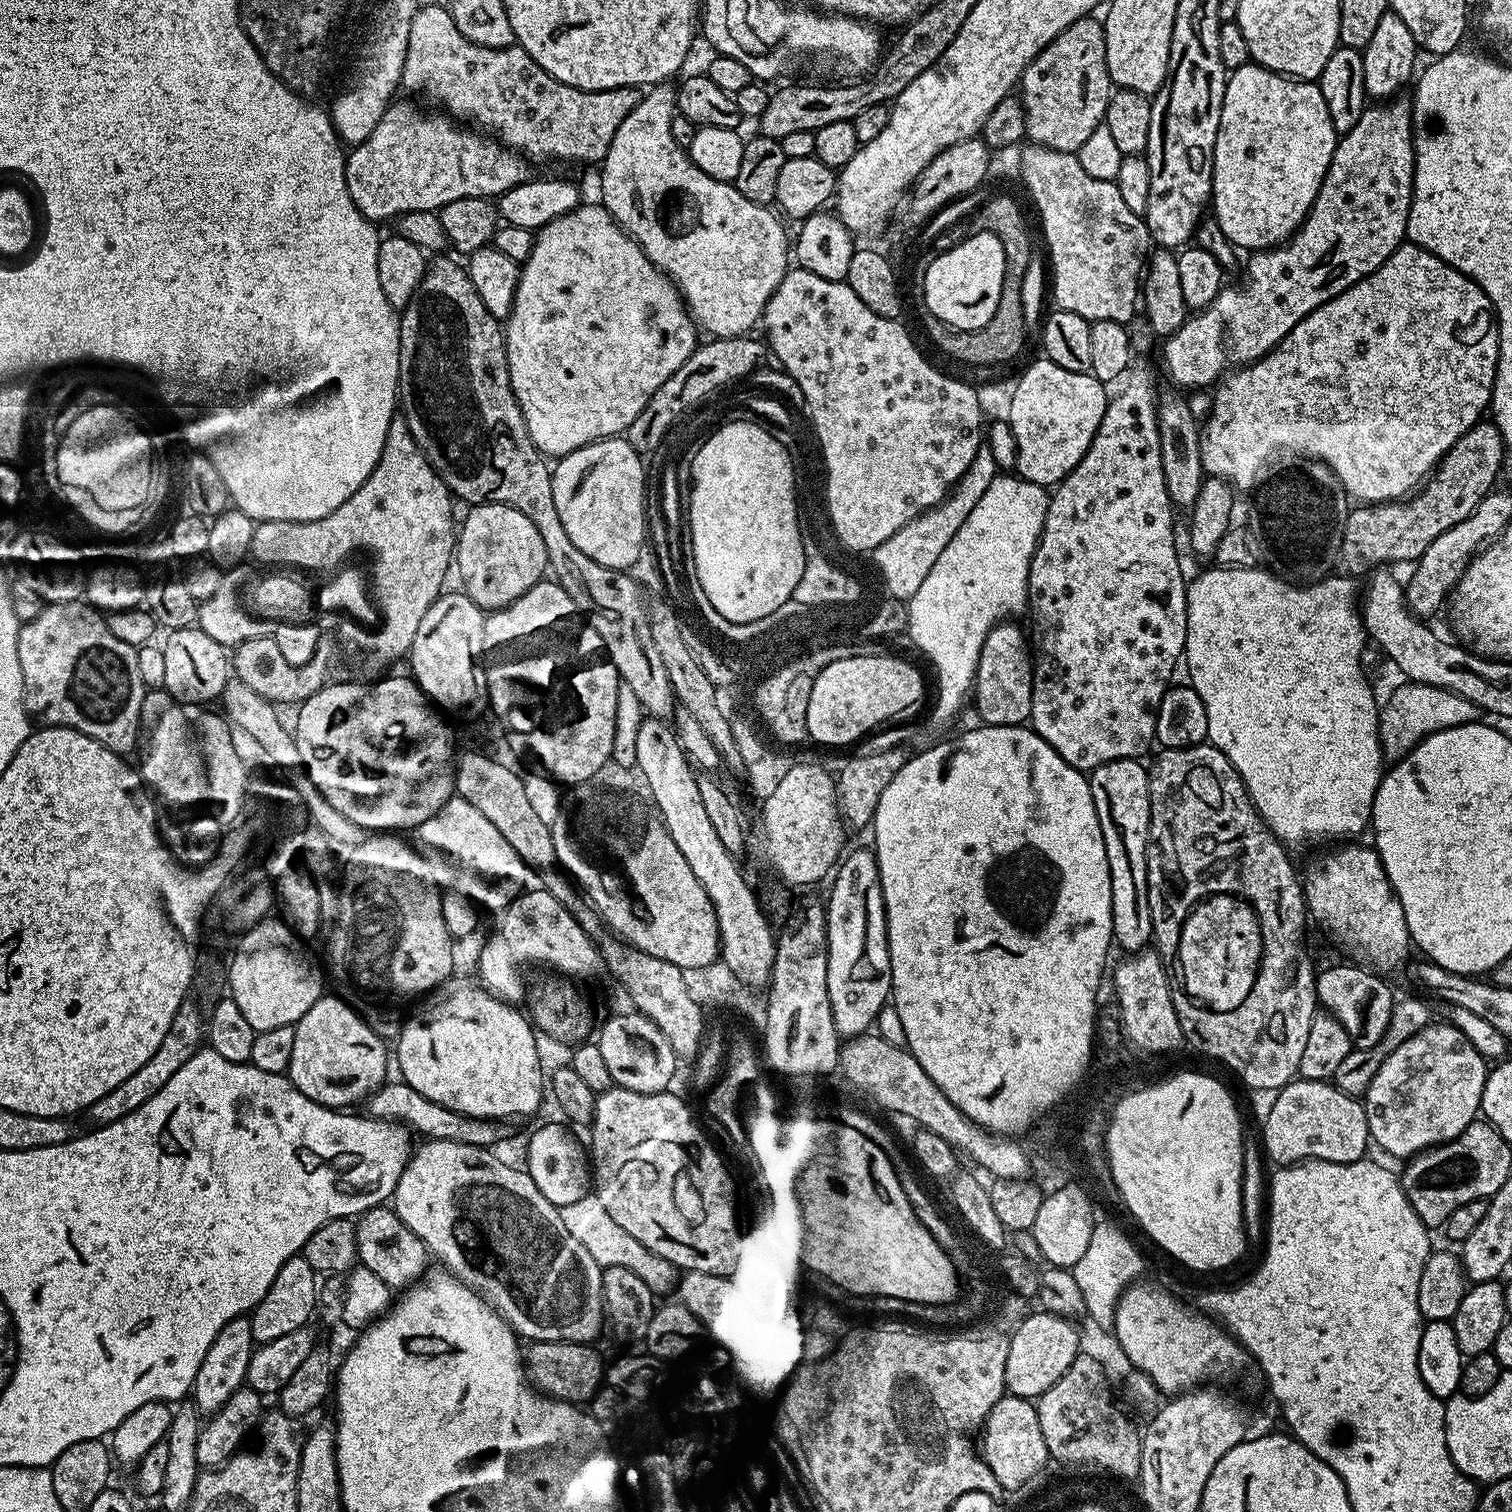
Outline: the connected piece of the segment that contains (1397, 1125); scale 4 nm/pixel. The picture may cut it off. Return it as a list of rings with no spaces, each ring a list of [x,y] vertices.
[[[1433,1022],[1426,1025],[1414,1038],[1406,1038],[1386,1062],[1382,1062],[1382,1070],[1370,1082],[1367,1092],[1362,1097],[1362,1103],[1368,1109],[1369,1137],[1384,1152],[1392,1156],[1411,1158],[1427,1148],[1436,1148],[1439,1144],[1450,1142],[1466,1130],[1477,1119],[1480,1112],[1482,1086],[1486,1082],[1490,1068],[1484,1056],[1474,1050],[1470,1038],[1462,1034],[1451,1022]]]

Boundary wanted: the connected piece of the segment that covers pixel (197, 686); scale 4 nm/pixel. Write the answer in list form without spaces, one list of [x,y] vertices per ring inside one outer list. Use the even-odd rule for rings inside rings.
[[[198,626],[191,628],[177,628],[167,633],[168,641],[163,641],[162,647],[166,654],[166,682],[163,691],[176,700],[181,705],[188,704],[204,704],[207,700],[219,701],[223,694],[223,688],[226,686],[230,677],[230,656],[229,653],[218,642],[214,642],[214,638],[210,638],[210,634],[206,634]]]

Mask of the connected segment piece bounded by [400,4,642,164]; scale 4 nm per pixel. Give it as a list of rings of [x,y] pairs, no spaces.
[[[428,4],[425,8],[417,7],[413,11],[400,83],[403,91],[425,96],[432,103],[429,105],[443,110],[447,115],[459,118],[485,133],[494,133],[500,143],[507,144],[532,162],[577,160],[580,164],[592,164],[595,160],[596,163],[603,161],[604,155],[610,150],[610,142],[614,142],[614,134],[618,134],[618,126],[622,126],[622,118],[626,118],[626,114],[638,106],[642,95],[639,87],[584,92],[558,82],[558,78],[542,70],[542,66],[534,62],[528,51],[515,42],[507,48],[491,48],[470,42],[458,30],[451,11],[440,4]]]

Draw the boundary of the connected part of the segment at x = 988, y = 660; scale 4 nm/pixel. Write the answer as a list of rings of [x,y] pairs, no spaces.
[[[1016,622],[996,624],[982,646],[978,658],[978,670],[974,681],[974,711],[985,725],[1023,725],[1032,715],[1032,666],[1033,653],[1030,640]]]

